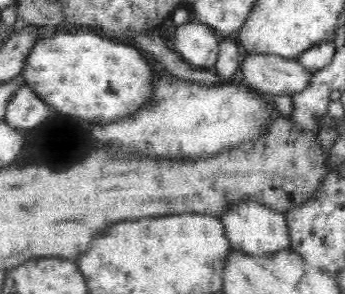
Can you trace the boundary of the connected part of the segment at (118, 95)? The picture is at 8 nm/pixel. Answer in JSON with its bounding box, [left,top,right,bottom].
[22,28,153,125]

